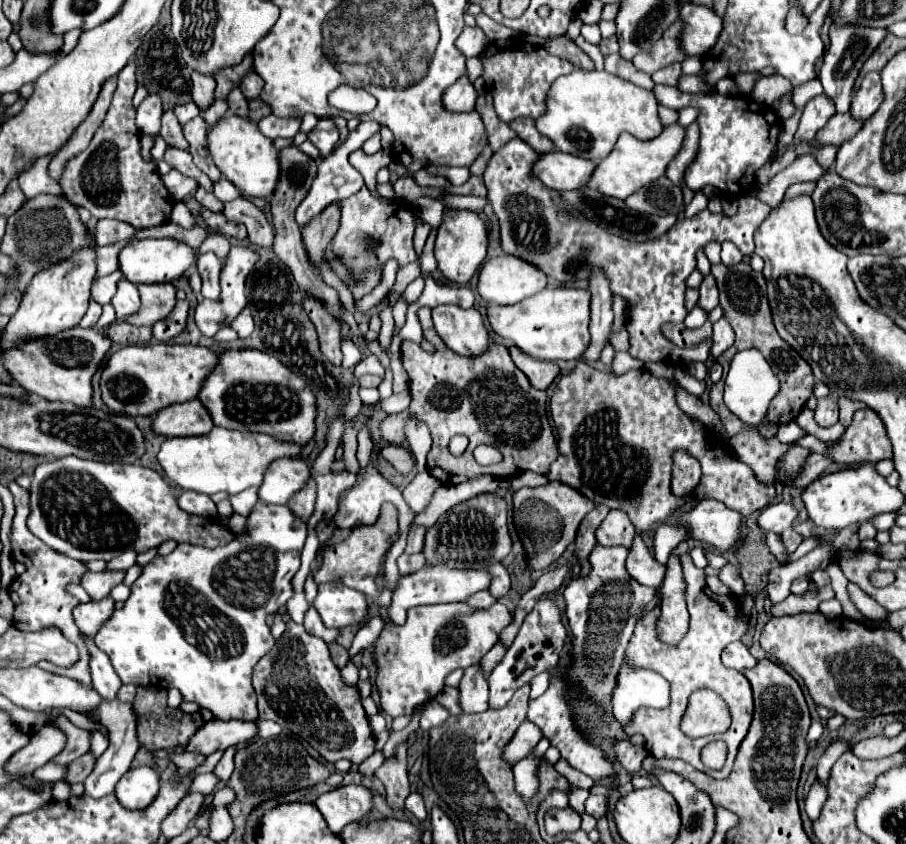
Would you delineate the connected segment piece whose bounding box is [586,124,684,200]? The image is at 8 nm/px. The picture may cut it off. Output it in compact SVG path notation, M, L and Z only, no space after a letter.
M678 124L666 126L652 140L638 140L638 138L632 138L628 132L622 132L614 150L596 166L596 170L592 172L586 186L592 190L598 190L598 192L604 192L606 196L614 196L614 198L624 200L626 196L630 196L632 192L636 192L644 184L648 184L664 174L668 162L680 150L682 140L684 140L684 128L680 128Z

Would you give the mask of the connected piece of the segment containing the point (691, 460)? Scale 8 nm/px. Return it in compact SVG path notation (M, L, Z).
M676 450L672 454L672 494L674 496L688 496L700 484L702 468L700 462L686 450Z

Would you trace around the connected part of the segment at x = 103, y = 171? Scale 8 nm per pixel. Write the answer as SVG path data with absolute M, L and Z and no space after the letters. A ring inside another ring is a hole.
M132 58L118 74L118 88L112 96L108 114L88 148L64 164L60 186L68 202L84 206L96 220L112 218L136 228L148 228L168 220L172 198L160 180L156 166L144 162L140 156L140 130L134 124L136 110L132 108L136 86L136 64Z

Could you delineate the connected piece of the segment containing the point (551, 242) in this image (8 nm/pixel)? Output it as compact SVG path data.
M512 138L492 154L486 166L484 182L488 188L488 200L500 220L502 250L544 268L550 278L560 282L588 278L590 266L606 268L612 292L624 296L630 306L630 356L642 362L706 362L710 358L712 338L700 340L700 348L682 350L662 338L660 326L664 322L682 322L688 314L684 306L684 292L686 278L696 268L696 250L706 246L710 240L732 240L742 254L754 254L754 232L772 208L756 198L742 196L734 216L702 210L694 218L678 220L664 236L656 240L622 242L620 236L604 232L604 228L598 224L592 224L582 216L570 216L572 208L560 200L558 192L546 188L536 176L532 176L530 166L534 164L536 156L538 154L528 144L524 144L520 138Z

